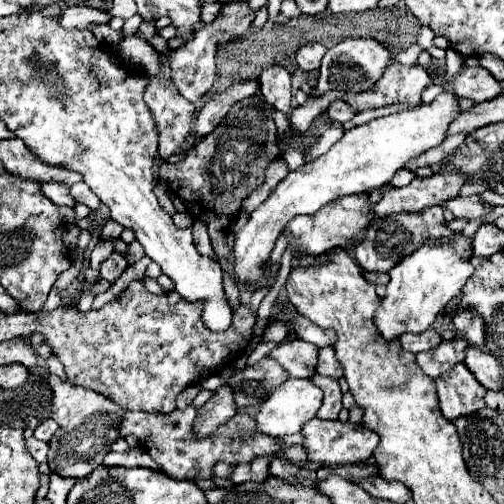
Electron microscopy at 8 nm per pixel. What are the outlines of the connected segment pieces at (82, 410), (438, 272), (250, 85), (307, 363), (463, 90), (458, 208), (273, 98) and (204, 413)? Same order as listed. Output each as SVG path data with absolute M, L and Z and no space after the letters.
M58 375L48 377L50 389L54 391L52 401L52 419L58 423L58 433L50 439L48 451L48 467L60 477L82 479L90 475L96 467L102 465L104 455L110 451L110 445L118 439L118 419L122 409L104 395L96 391L78 387L68 379L60 379Z
M462 233L454 235L454 239L430 239L414 253L398 261L388 273L390 283L386 285L386 295L380 301L376 311L378 331L386 341L400 337L402 333L422 333L426 331L440 311L444 311L446 303L462 291L474 267L470 265L470 239Z
M250 79L246 83L238 83L238 85L232 85L220 93L216 93L198 111L198 117L194 121L194 137L198 137L198 139L206 137L222 121L222 117L230 111L230 107L234 103L254 95L256 91L258 91L258 79Z
M296 339L282 341L276 349L268 353L268 357L276 359L290 373L290 377L312 377L316 373L318 351L320 349L316 345Z
M464 67L452 81L452 91L456 97L468 97L474 103L494 99L502 93L500 83L482 67Z
M456 197L456 199L446 201L444 207L450 209L456 219L462 219L464 217L464 219L472 221L472 219L486 217L484 215L484 205L482 203L476 203L476 197L464 197L464 199L462 197Z
M270 65L260 73L260 93L268 103L272 103L278 111L288 113L292 101L292 85L290 73L282 65Z
M222 385L216 395L210 397L210 401L198 409L198 417L196 417L196 435L206 437L212 429L216 429L218 425L226 423L230 417L234 417L236 413L236 403L234 403L234 395L230 385Z

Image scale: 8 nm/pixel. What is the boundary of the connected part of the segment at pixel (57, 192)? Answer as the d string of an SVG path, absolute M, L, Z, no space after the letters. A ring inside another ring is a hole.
M40 183L42 195L48 197L54 205L68 205L74 207L74 199L68 193L68 187L62 183Z

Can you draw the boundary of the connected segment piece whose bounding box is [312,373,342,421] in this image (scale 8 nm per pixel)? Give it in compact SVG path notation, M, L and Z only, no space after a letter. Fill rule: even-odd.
M314 375L312 377L324 391L324 403L318 411L318 419L330 419L330 421L336 421L338 419L338 413L342 409L342 391L340 391L340 385L338 381L330 379L330 377L322 377L322 375Z

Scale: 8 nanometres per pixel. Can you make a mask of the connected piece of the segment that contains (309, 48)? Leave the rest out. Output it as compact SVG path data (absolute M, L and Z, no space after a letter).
M320 43L302 45L296 51L296 63L302 71L316 71L316 69L320 69L320 61L322 61L324 53L326 53L326 47Z

